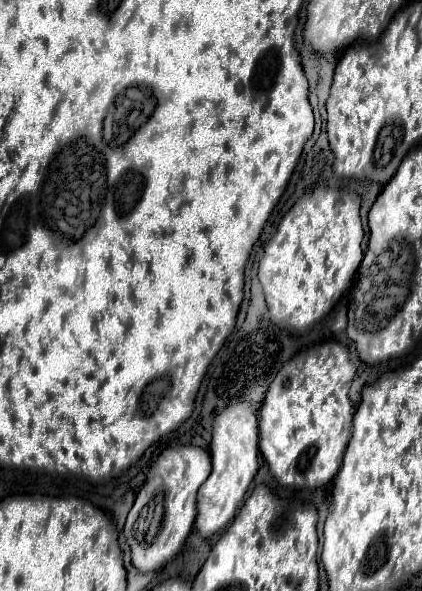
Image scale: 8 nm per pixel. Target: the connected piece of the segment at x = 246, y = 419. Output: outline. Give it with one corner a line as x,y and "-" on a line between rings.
239,401
237,405
225,407
213,421
211,433
211,463
213,471
209,479
201,485
197,493
199,515
195,521
195,529
201,537
211,537
221,531
237,513
257,469
259,469
259,405
251,401

